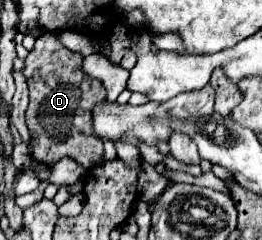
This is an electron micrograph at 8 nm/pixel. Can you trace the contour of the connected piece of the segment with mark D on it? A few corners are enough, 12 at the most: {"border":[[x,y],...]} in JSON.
{"border":[[53,33],[25,57],[31,155],[103,159],[91,109],[105,99]]}

